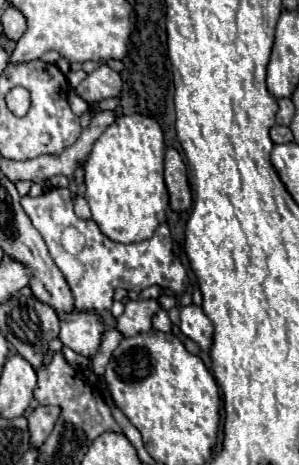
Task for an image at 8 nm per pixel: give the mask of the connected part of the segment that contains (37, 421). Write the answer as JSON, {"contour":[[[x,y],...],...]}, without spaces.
{"contour":[[[58,406],[36,408],[32,410],[32,414],[28,414],[28,430],[32,436],[32,446],[40,446],[44,442],[44,438],[52,432],[58,416],[60,416]]]}

